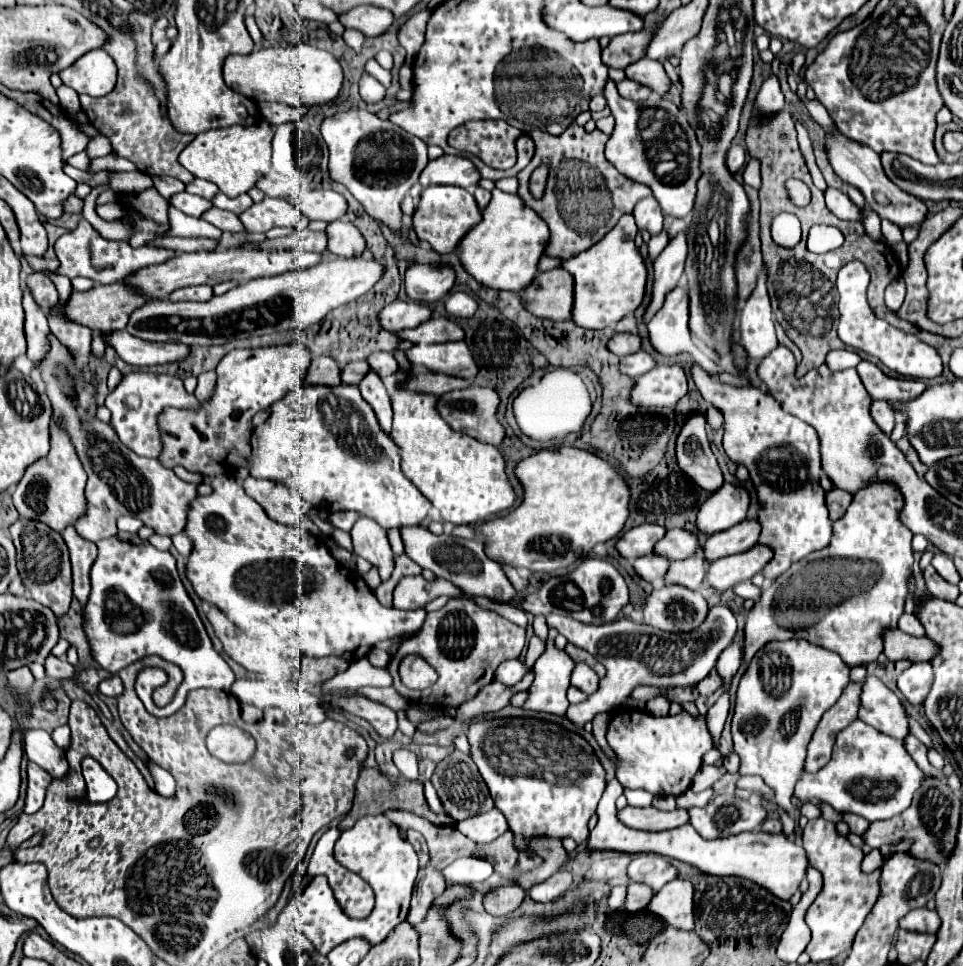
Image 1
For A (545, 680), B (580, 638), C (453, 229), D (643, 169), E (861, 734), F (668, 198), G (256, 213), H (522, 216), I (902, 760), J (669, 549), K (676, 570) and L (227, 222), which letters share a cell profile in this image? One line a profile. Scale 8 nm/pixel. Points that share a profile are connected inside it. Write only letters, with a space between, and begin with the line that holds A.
A
B
C
D F
E I
G
H
J
K
L

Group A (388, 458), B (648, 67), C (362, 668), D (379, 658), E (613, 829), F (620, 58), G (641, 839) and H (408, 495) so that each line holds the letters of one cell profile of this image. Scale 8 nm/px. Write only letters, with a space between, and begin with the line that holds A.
A H
B
C
D
E G
F

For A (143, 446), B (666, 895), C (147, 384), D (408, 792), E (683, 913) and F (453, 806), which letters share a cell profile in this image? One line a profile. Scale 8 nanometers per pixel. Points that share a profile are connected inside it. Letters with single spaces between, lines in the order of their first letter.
A C
B E
D
F

